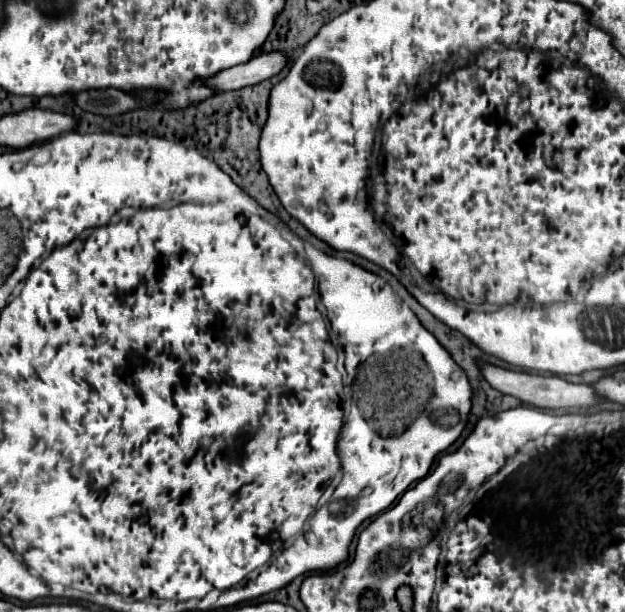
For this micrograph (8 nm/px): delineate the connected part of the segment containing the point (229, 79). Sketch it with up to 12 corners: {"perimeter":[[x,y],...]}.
{"perimeter":[[259,54],[217,72],[205,84],[213,92],[253,86],[279,74],[287,56]]}

